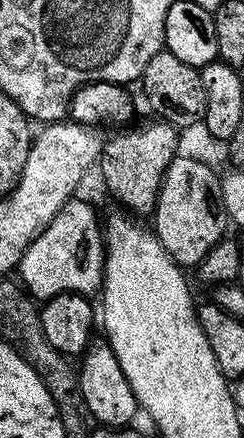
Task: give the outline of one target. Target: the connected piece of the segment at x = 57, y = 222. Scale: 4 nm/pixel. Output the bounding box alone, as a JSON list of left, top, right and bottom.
[16,199,106,302]

